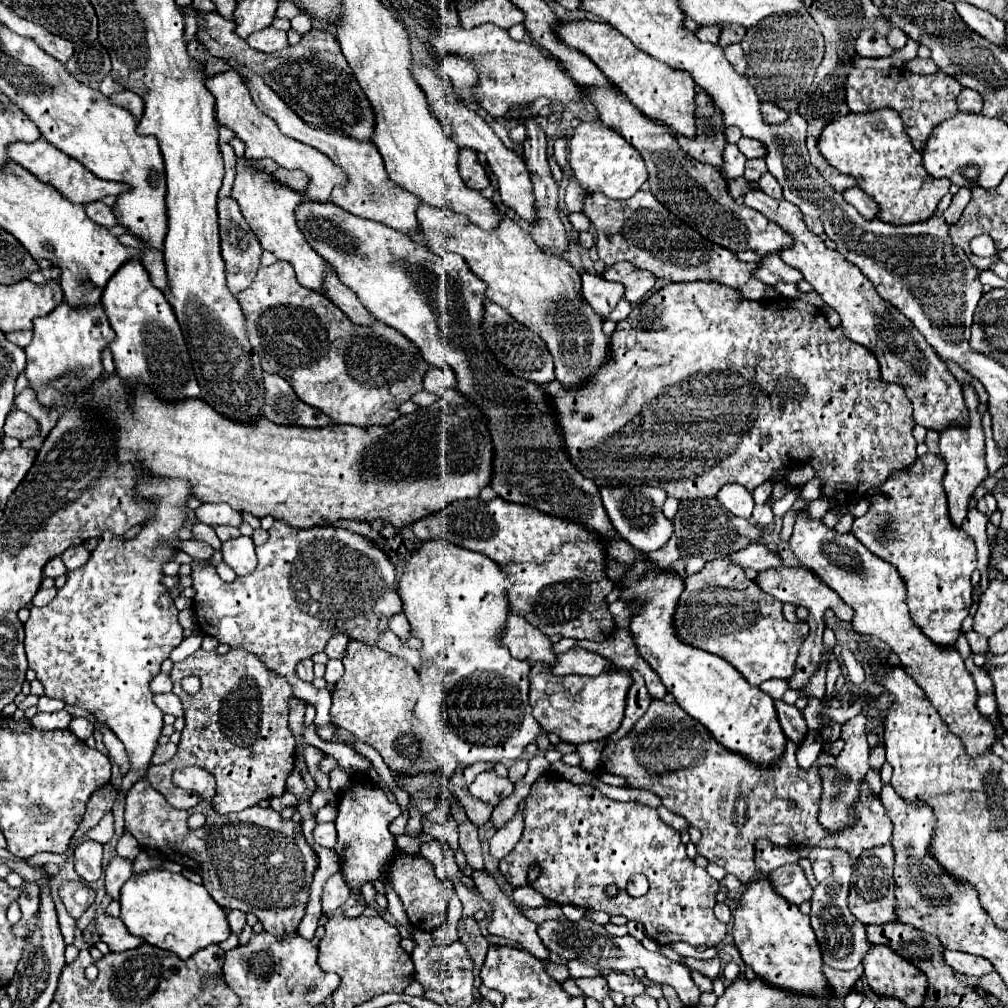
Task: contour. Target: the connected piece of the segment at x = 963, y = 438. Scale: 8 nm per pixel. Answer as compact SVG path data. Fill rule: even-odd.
M963 386L963 396L965 404L969 408L969 426L959 428L959 426L949 426L945 432L941 432L941 458L945 460L945 476L943 476L943 488L947 492L947 504L949 504L949 516L951 522L961 528L961 522L967 516L969 510L969 500L973 498L973 490L983 482L987 476L987 464L985 464L985 440L983 440L983 428L981 428L981 416L977 412L979 400L973 390L973 386Z

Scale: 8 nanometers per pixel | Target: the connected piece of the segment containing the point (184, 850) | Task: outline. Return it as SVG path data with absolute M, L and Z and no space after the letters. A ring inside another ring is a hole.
M197 766L175 770L173 784L195 790L205 804L197 804L191 810L168 806L169 810L165 812L167 800L149 784L147 778L141 778L127 794L125 830L135 836L141 848L159 850L165 858L185 868L193 868L203 878L203 886L219 906L255 914L265 932L277 938L295 934L305 914L309 884L319 866L317 854L307 844L301 824L281 818L281 814L273 808L261 806L251 806L239 814L217 816L209 804L215 796L215 778ZM191 812L205 814L207 820L203 830L189 830L187 818ZM287 896L291 900L287 900Z

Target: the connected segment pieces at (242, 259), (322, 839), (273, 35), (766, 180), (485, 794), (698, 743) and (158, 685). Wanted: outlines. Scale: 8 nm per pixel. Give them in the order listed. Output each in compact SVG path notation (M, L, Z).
M233 198L219 200L219 230L221 230L221 256L227 264L227 286L229 286L231 294L237 296L245 288L249 288L249 284L253 282L253 278L261 266L259 260L263 254L263 248L261 248L259 240L255 238L253 230L249 228L249 224L245 222L245 218L239 210L239 204Z
M317 824L313 830L313 840L321 846L327 848L335 848L337 844L337 832L335 832L335 824Z
M273 26L269 28L263 28L255 34L251 34L247 38L247 44L259 52L265 52L265 54L273 54L277 50L283 50L287 48L287 32L281 32L281 30L275 30Z
M765 172L765 174L761 176L759 188L761 188L767 196L771 196L771 198L781 198L781 186L779 186L779 182L777 182L769 172Z
M495 770L481 772L475 782L469 786L469 794L477 800L489 802L497 806L503 798L507 798L513 792L513 782L509 778L501 778L495 774Z
M653 700L645 716L637 720L637 724L631 728L627 736L619 740L609 740L609 738L605 740L605 748L601 752L601 766L613 776L627 778L631 788L649 788L663 800L665 808L687 818L691 826L697 826L703 834L701 842L697 844L697 852L705 856L709 864L723 866L729 874L737 876L741 884L749 884L757 870L753 862L753 856L755 856L753 842L757 838L771 838L771 842L779 846L797 846L801 842L811 842L815 846L841 848L849 852L853 860L857 860L863 850L889 842L893 824L887 818L885 808L881 806L881 800L869 792L867 784L861 786L861 800L857 804L857 814L859 814L857 826L853 826L851 830L843 830L839 834L829 834L827 830L823 830L823 826L817 822L819 796L821 796L821 778L817 774L817 768L825 764L833 764L835 756L821 752L817 762L811 766L811 770L805 772L797 766L797 760L795 760L797 748L799 748L797 744L787 742L785 754L773 768L757 768L747 758L735 752L729 752L727 748L717 744L713 736L697 720L685 714L677 702L667 704L663 700Z
M159 674L153 678L151 682L151 692L153 694L161 694L161 692L171 692L171 678L167 674Z

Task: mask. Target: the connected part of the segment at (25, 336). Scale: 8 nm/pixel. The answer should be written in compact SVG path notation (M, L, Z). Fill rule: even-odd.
M17 330L17 332L9 332L7 340L13 342L13 344L17 344L19 348L25 348L31 342L31 336L33 336L31 330Z

